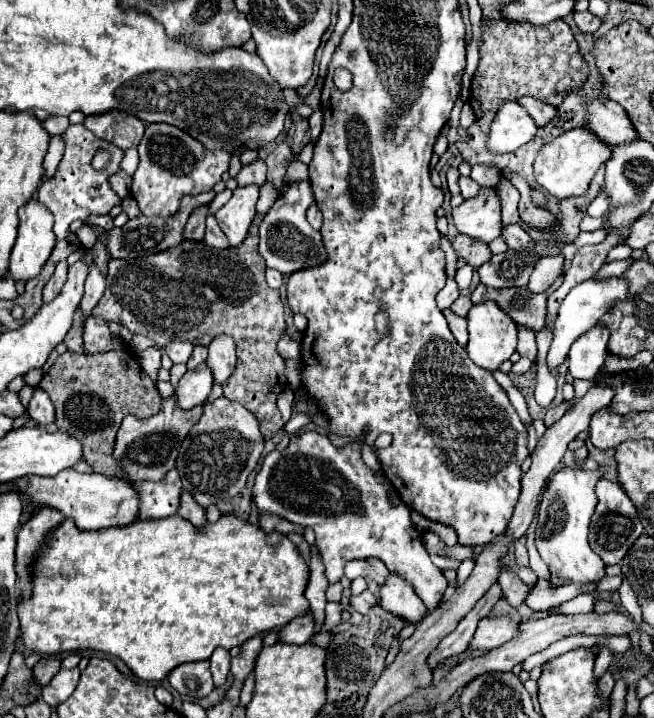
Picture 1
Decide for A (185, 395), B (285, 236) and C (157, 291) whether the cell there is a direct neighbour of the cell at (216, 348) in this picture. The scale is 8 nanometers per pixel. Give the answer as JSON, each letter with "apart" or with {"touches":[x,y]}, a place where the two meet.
{"A":{"touches":[210,373]},"B":"apart","C":{"touches":[235,353]}}

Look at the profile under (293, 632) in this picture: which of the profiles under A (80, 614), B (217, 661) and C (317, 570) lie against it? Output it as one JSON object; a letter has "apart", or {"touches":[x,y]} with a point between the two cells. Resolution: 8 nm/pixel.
{"A":{"touches":[292,619]},"B":"apart","C":{"touches":[314,620]}}

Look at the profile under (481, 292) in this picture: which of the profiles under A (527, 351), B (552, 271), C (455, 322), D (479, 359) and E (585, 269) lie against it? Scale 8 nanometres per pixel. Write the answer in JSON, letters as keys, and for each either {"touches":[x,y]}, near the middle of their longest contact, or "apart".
{"A":{"touches":[528,327]},"B":{"touches":[535,292]},"C":"apart","D":{"touches":[499,307]},"E":{"touches":[546,306]}}

